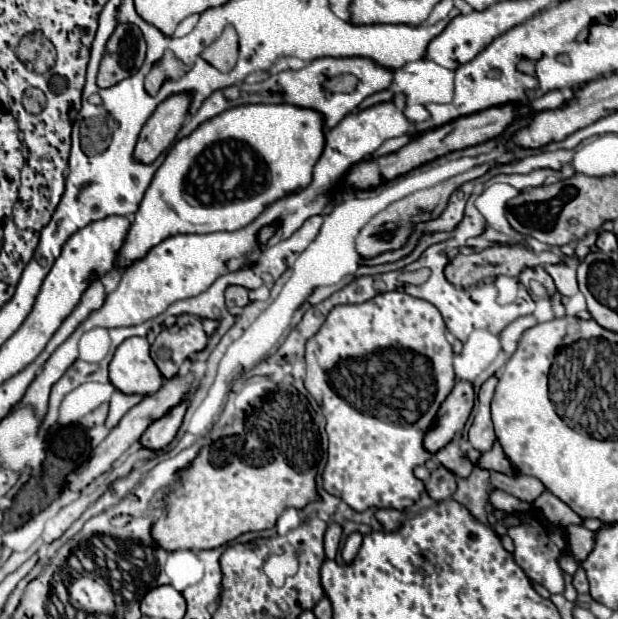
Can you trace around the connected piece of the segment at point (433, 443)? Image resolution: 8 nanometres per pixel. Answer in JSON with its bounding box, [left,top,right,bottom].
[423,382,475,454]

